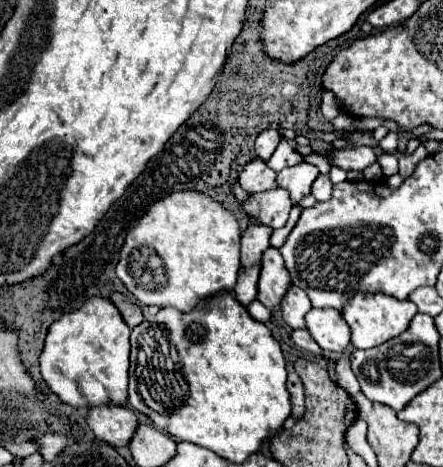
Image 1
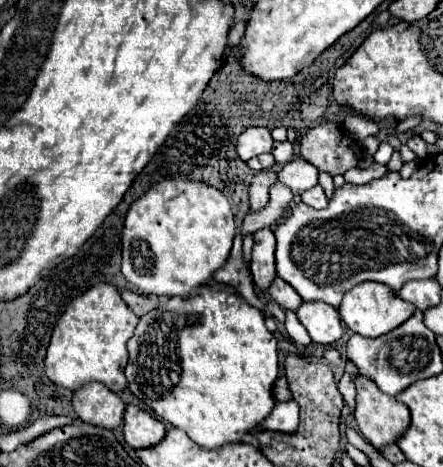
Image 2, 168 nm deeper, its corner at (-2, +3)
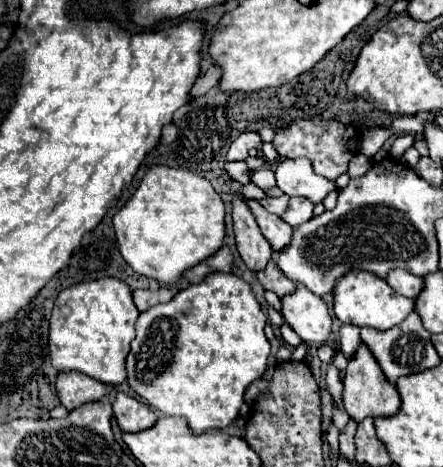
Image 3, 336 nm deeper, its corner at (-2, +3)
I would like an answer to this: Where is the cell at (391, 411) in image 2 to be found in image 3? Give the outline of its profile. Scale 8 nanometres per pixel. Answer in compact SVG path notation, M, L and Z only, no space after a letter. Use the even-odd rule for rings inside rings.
M359 345L355 355L349 359L345 381L343 381L343 407L355 421L363 421L365 417L387 417L399 411L401 397L385 377L383 369L379 369L379 363L373 359L373 353L367 349L367 345Z

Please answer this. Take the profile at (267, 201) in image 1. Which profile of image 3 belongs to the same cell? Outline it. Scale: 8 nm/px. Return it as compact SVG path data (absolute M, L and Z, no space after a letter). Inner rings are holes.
M259 169L259 171L251 173L251 183L255 183L261 189L275 187L275 175L273 175L271 169Z

